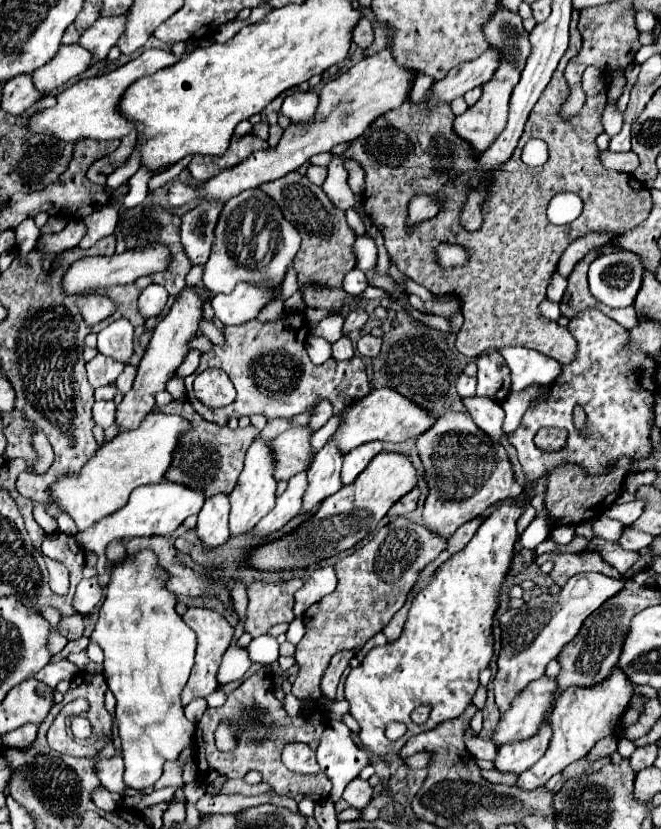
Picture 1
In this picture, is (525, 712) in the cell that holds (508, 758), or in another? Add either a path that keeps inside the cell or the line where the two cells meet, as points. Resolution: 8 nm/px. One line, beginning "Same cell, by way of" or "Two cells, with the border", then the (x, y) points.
Two cells, with the border (498, 747), (507, 742), (530, 738), (549, 720)

